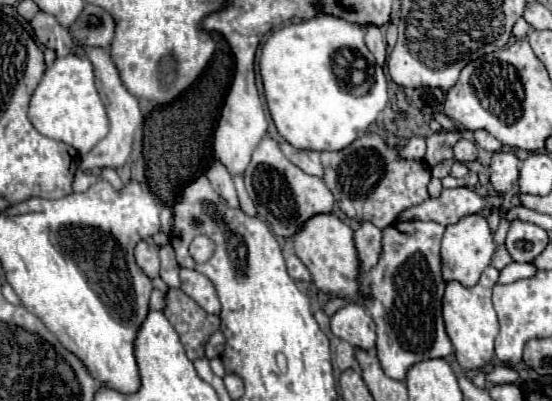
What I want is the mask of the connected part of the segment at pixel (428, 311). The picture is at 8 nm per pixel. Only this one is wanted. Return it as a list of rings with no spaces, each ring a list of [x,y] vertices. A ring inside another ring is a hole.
[[[405,221],[405,223],[393,223],[387,229],[383,229],[383,251],[379,257],[379,263],[363,275],[363,293],[371,299],[363,299],[363,305],[367,307],[367,313],[373,317],[377,327],[377,355],[381,361],[383,371],[397,381],[405,381],[407,371],[427,359],[439,359],[447,357],[453,351],[453,345],[445,333],[443,325],[443,293],[445,293],[445,281],[441,277],[441,261],[439,261],[439,247],[441,237],[445,233],[445,227],[435,221]]]

